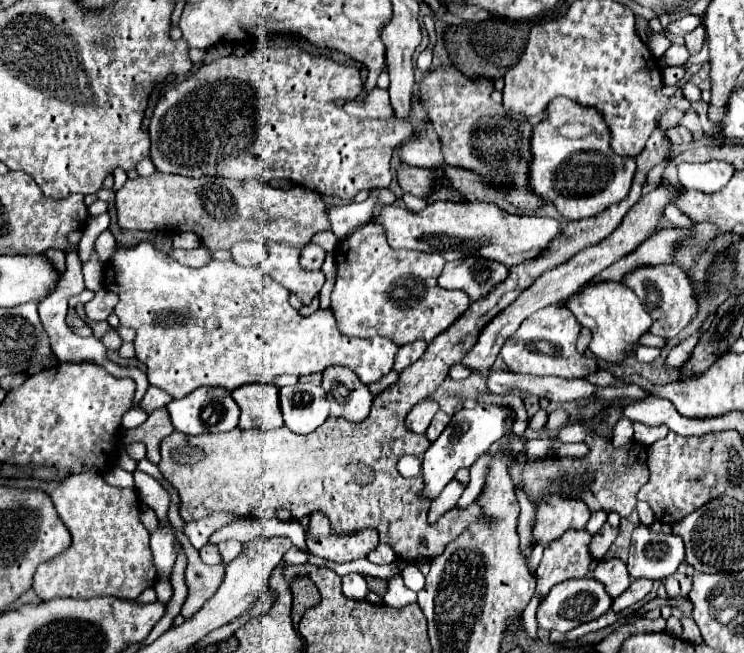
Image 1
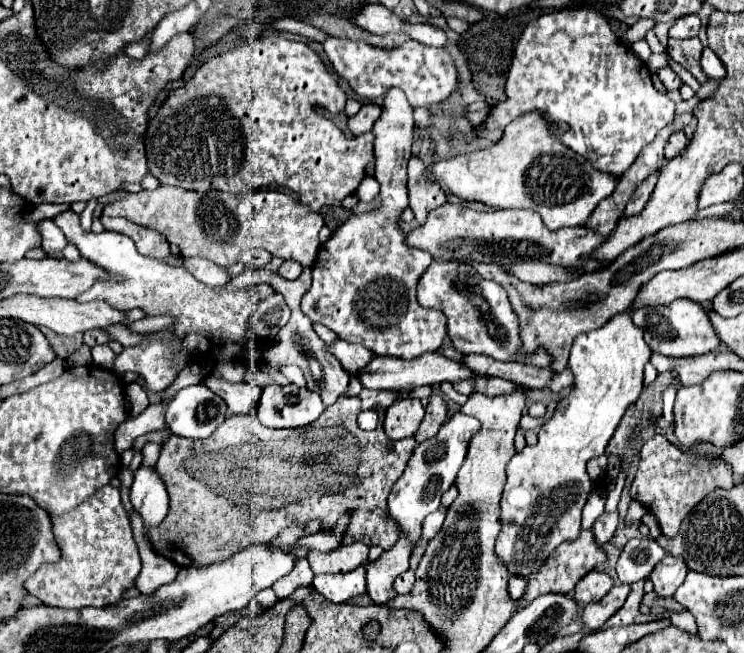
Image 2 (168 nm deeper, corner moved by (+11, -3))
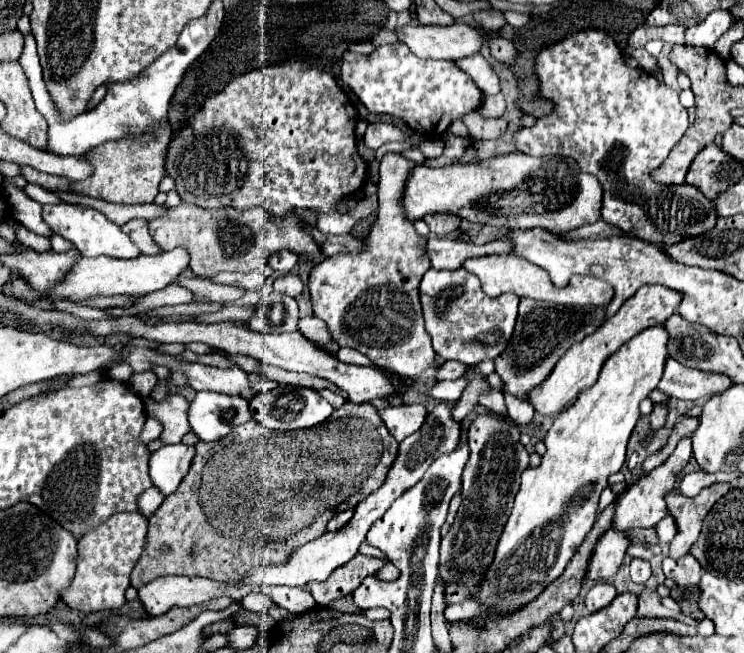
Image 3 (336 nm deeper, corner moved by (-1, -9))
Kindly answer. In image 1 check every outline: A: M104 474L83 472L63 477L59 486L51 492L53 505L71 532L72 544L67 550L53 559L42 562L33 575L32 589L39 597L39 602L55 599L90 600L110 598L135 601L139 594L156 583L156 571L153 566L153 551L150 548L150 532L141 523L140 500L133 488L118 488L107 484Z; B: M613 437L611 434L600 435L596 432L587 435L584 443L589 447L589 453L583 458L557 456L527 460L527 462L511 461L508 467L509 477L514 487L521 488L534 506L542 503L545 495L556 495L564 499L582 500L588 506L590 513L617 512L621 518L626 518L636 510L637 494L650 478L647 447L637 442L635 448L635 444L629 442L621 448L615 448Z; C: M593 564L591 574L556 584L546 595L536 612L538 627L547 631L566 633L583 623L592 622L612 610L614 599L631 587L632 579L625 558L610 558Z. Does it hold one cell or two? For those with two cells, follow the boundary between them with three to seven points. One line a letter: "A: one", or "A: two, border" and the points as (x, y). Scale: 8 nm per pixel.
A: one
B: one
C: two, border (591, 573), (603, 585), (614, 598)

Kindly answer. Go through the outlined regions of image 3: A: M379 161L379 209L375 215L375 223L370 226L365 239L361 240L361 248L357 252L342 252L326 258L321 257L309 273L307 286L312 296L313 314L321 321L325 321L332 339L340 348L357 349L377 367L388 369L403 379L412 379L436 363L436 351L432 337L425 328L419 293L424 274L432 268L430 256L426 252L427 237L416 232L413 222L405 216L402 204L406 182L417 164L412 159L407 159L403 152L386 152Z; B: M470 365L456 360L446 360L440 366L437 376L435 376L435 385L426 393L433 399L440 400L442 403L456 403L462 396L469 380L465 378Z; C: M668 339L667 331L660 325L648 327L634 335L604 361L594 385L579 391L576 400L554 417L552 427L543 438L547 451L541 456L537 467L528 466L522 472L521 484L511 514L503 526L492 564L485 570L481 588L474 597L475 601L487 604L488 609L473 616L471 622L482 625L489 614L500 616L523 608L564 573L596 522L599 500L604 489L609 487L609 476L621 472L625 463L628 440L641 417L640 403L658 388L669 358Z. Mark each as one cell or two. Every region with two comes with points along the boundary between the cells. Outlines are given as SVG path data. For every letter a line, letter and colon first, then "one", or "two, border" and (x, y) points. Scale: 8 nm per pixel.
A: one
B: two, border (464, 376), (450, 379), (436, 381)
C: one

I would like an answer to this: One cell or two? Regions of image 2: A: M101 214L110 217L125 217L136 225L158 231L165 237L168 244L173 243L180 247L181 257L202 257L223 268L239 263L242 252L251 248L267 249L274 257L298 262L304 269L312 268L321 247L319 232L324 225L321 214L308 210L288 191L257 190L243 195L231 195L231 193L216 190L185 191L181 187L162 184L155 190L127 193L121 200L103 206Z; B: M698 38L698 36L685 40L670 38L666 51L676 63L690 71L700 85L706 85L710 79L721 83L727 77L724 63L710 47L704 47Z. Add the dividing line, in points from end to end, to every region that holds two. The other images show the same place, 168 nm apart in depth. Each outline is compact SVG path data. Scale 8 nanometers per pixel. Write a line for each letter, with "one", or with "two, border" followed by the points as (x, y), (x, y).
A: one
B: two, border (704, 47), (700, 55), (699, 65), (710, 78)

